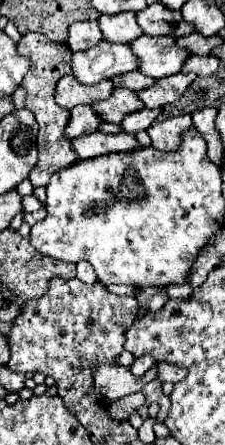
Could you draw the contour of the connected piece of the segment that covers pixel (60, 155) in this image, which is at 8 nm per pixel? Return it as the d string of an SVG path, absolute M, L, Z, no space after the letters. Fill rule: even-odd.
M25 33L21 41L17 43L17 51L23 57L31 59L31 69L27 71L25 79L21 81L21 87L25 89L25 107L33 111L35 121L39 123L39 133L37 133L37 149L39 149L39 163L31 171L29 179L33 187L45 187L51 179L51 175L71 163L77 161L77 155L71 151L71 139L65 135L67 127L67 117L71 115L69 109L63 109L55 103L55 83L71 73L71 49L63 43L55 43L47 39L41 33Z

